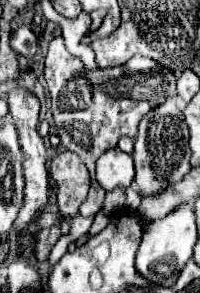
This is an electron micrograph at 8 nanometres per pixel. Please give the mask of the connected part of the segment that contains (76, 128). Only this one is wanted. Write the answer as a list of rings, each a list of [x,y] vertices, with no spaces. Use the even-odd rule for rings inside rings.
[[[55,37],[49,43],[49,53],[45,59],[45,81],[51,93],[51,113],[61,145],[81,157],[91,173],[91,189],[87,201],[81,205],[79,213],[83,217],[95,217],[101,211],[105,189],[95,179],[95,161],[107,149],[115,147],[119,137],[135,137],[139,119],[149,113],[155,105],[173,97],[175,77],[169,69],[163,69],[149,57],[133,57],[121,67],[85,71],[83,63],[69,55],[63,47],[63,37]]]

